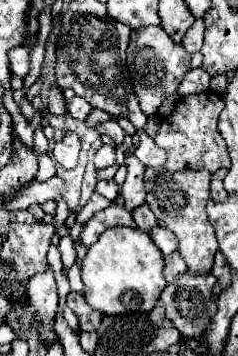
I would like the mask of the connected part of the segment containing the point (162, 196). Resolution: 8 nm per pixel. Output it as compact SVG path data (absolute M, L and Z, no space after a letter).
M207 170L159 173L145 183L147 205L155 213L161 227L175 233L179 241L179 253L185 259L189 271L207 275L213 267L213 255L219 249L215 241L213 225L207 219L205 205L210 199L211 173Z

